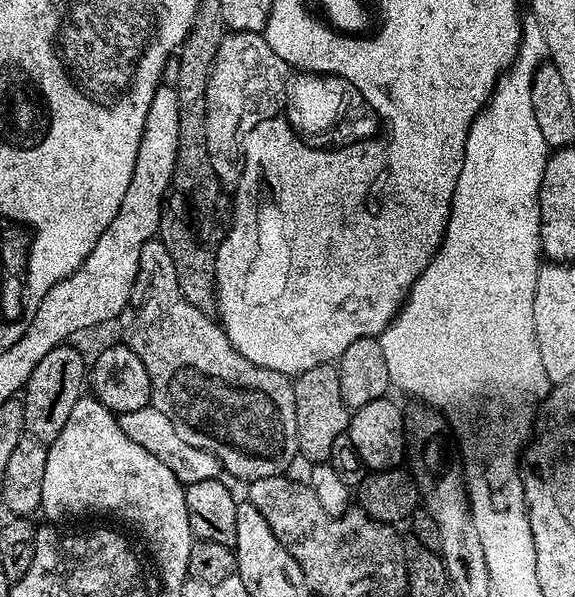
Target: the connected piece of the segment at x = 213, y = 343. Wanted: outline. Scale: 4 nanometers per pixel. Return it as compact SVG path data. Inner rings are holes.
M159 237L150 238L142 245L138 259L137 276L130 288L128 303L119 314L118 324L124 329L123 345L128 346L135 352L138 360L142 360L142 364L146 364L146 372L150 372L150 380L152 381L152 401L150 405L169 418L174 432L181 437L182 441L193 445L194 448L212 453L220 462L225 475L227 473L233 474L234 477L241 478L241 483L244 484L254 480L262 480L266 476L283 475L287 471L284 469L291 464L292 457L295 459L298 454L293 379L287 374L279 374L270 368L262 368L258 364L246 360L246 356L242 356L242 352L238 352L234 348L234 344L230 344L230 340L224 334L224 327L220 325L219 321L213 320L198 308L194 308L194 304L190 304L190 300L186 300L182 296L182 288L178 288L178 276L174 272L174 260L170 260L170 252L166 252L166 244L162 244Z

